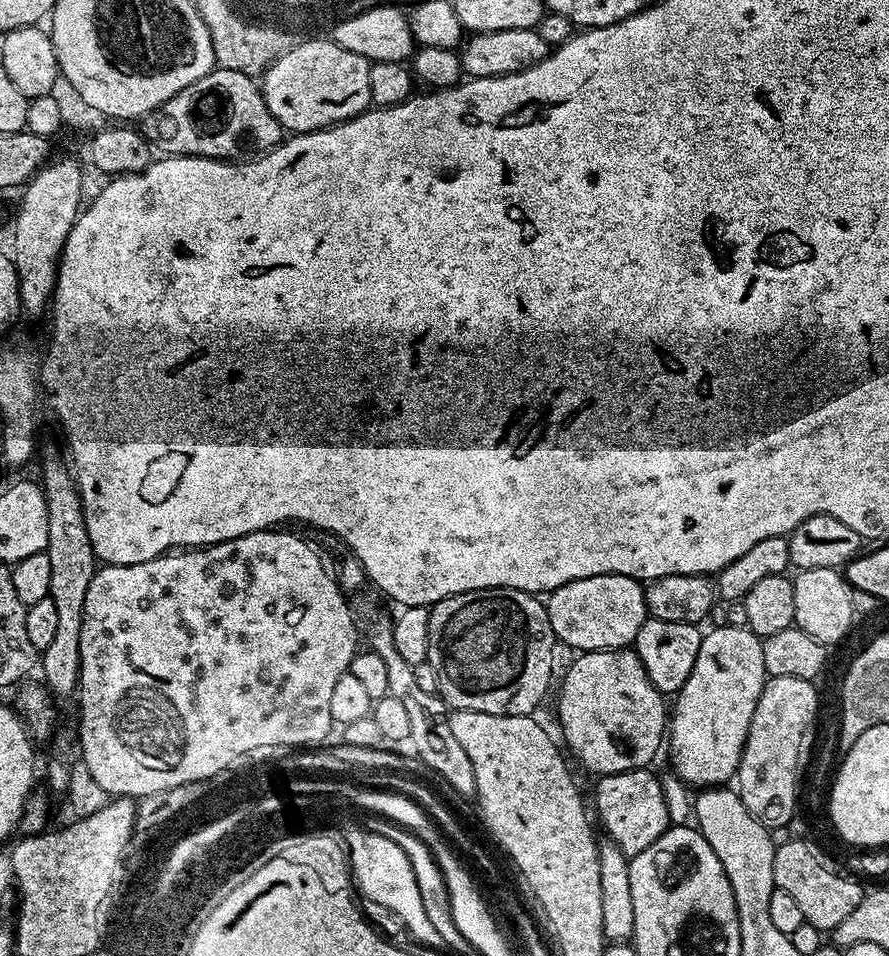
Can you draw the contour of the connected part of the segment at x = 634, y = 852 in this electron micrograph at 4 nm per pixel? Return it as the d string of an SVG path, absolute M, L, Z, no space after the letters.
M635 768L600 776L597 781L595 819L604 823L604 828L608 831L607 839L625 856L631 858L642 854L642 850L662 838L664 831L670 827L670 821L660 789L659 775L655 776L648 768Z

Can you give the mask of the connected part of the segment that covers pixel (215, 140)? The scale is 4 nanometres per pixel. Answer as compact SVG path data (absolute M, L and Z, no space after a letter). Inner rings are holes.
M219 67L213 68L210 74L206 74L206 78L198 78L198 82L186 86L186 90L178 90L170 102L156 109L150 123L150 136L155 147L170 156L205 156L211 160L240 162L270 151L282 139L282 129L266 106L261 85L253 77L238 70Z

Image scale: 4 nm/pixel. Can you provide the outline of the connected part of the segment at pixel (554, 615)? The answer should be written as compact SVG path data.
M622 574L578 578L558 586L546 596L550 626L557 641L580 652L601 652L607 648L635 645L642 622L649 619L644 589L641 581Z

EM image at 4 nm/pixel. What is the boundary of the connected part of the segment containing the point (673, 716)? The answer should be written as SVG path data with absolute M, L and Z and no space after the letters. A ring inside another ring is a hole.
M721 626L713 632L703 633L698 662L690 670L690 678L675 693L676 705L670 708L670 723L666 728L666 744L672 747L671 771L679 780L696 790L707 790L729 783L728 779L737 775L740 755L758 706L758 698L766 683L766 673L762 662L762 640L755 636L751 628L730 628Z

